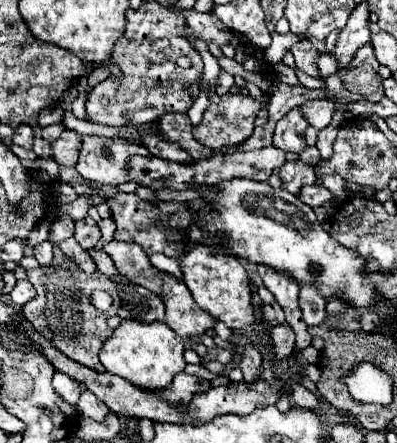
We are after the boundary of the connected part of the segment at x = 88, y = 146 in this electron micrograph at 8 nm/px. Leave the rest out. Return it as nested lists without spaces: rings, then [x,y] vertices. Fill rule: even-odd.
[[[96,135],[82,137],[82,151],[76,171],[90,181],[122,185],[130,181],[128,161],[134,155],[150,155],[140,143],[126,143],[126,139],[106,139]]]

